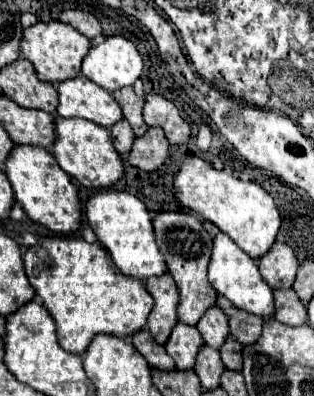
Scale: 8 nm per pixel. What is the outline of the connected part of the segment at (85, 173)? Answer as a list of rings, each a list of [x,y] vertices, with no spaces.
[[[54,116],[54,130],[56,138],[52,144],[52,154],[58,162],[58,166],[74,176],[80,184],[88,188],[108,188],[116,184],[116,180],[122,178],[124,166],[120,154],[112,146],[112,138],[108,128],[102,128],[90,120],[82,118],[62,118]]]

